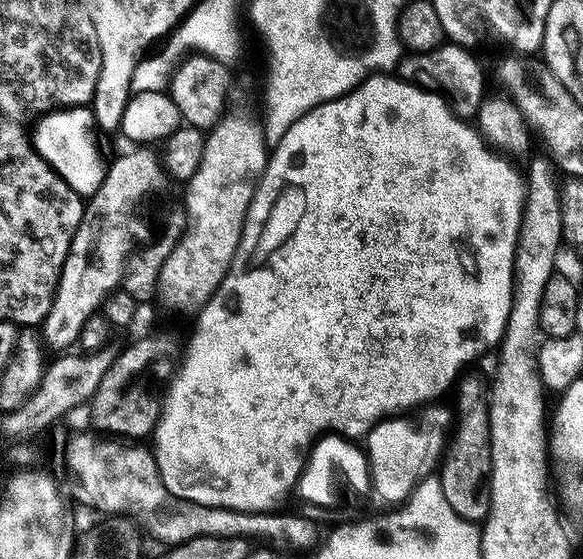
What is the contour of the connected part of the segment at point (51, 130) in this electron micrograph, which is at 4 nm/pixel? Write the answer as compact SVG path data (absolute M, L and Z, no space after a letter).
M87 107L52 111L38 120L39 127L33 131L35 149L73 187L73 191L89 199L101 187L107 175L108 162L99 154L99 141L95 138L97 124L95 115Z

